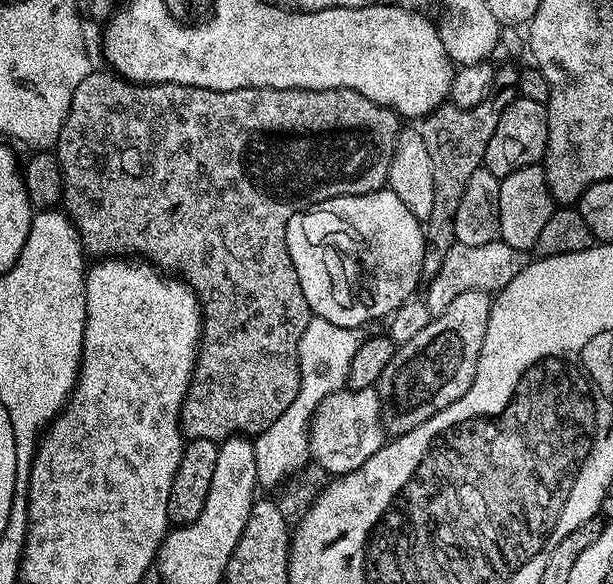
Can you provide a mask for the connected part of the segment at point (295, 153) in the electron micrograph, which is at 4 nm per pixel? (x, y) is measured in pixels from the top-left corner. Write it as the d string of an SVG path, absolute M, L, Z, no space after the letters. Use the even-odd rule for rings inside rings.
M90 71L83 82L79 82L79 87L75 89L75 98L71 98L71 110L61 127L61 133L55 145L55 155L61 165L61 183L63 185L63 208L70 220L77 228L77 236L81 239L81 246L86 253L93 258L140 258L162 270L168 270L173 274L180 274L185 283L193 289L197 295L197 301L201 304L201 347L197 349L197 364L193 368L193 380L189 383L189 393L185 395L185 401L181 407L181 430L189 440L215 440L223 441L228 436L240 436L242 434L253 438L257 433L267 430L287 406L291 406L291 401L299 394L301 385L301 375L299 374L299 338L303 338L303 330L307 330L307 322L311 318L309 303L307 298L303 298L303 290L299 282L299 274L295 274L295 266L291 262L291 254L287 250L287 226L289 220L296 212L303 212L310 208L312 204L318 204L331 198L340 196L354 196L355 194L367 194L377 192L386 187L389 178L389 167L393 150L397 147L397 137L399 135L399 117L392 108L384 108L382 104L371 102L371 98L363 98L355 90L346 88L332 88L331 90L303 90L302 88L240 88L239 90L207 90L199 86L183 86L182 84L135 84L132 80L124 80L122 76L114 74L112 71L105 72Z

